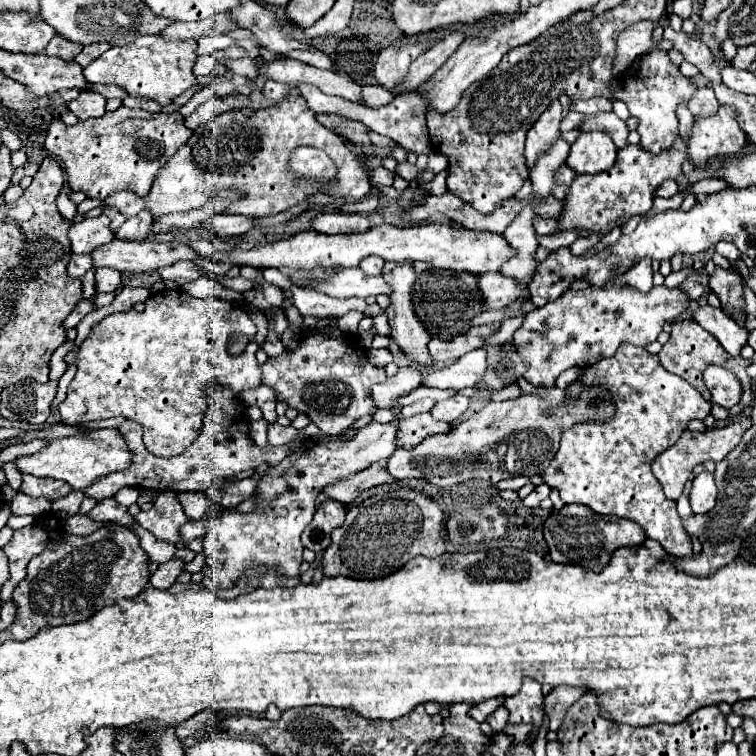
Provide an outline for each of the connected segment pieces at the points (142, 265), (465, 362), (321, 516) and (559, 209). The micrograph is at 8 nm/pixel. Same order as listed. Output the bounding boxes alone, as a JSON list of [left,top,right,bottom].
[[93,239,197,273],[423,349,487,389],[303,499,345,555],[539,195,563,219]]

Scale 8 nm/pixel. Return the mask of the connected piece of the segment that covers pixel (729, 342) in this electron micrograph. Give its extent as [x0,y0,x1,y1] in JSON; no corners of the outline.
[693,305,749,357]

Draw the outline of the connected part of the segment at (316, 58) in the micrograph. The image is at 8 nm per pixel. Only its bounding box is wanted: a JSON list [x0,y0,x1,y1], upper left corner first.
[282,50,333,70]

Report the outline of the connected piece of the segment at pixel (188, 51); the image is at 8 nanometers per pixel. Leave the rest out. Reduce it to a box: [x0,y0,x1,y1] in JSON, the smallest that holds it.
[85,35,199,105]

